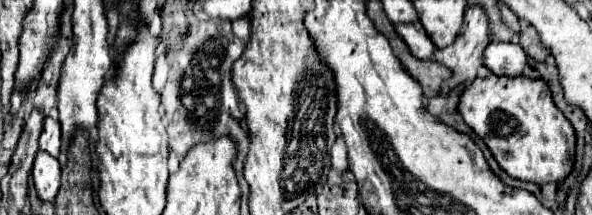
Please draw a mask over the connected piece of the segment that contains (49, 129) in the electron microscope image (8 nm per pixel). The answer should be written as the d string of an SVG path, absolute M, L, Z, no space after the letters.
M46 119L40 139L38 139L38 149L50 153L52 157L60 155L60 123L54 119Z

